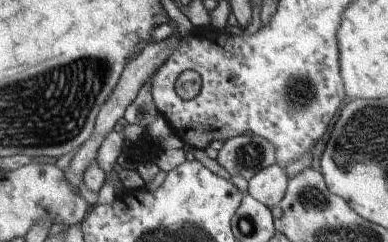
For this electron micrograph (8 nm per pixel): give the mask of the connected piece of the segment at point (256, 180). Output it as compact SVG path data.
M277 163L263 168L249 181L249 195L265 204L269 209L276 208L283 200L288 186L288 176Z

